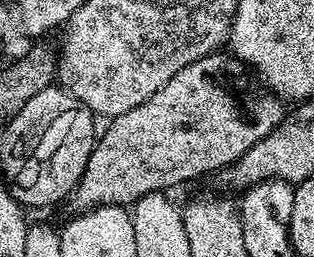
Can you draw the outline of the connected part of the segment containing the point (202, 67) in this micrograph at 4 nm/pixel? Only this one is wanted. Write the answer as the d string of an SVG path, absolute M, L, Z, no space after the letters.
M223 54L201 58L173 74L153 98L114 117L96 139L79 184L69 197L74 211L90 212L104 204L132 206L147 194L166 193L169 188L187 184L198 176L218 174L282 124L284 101L270 94L260 98L259 117L255 121L243 117L234 94L215 81L226 64Z

